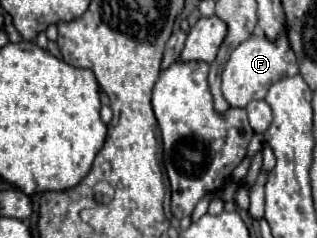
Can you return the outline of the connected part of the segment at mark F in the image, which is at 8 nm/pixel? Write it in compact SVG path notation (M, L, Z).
M282 33L276 43L268 41L262 35L252 35L250 39L240 43L232 51L232 55L222 71L222 93L224 93L224 99L232 107L246 107L254 99L264 99L266 91L270 89L270 85L274 81L278 81L278 77L296 75L296 73L298 73L298 63L288 45L286 33Z

